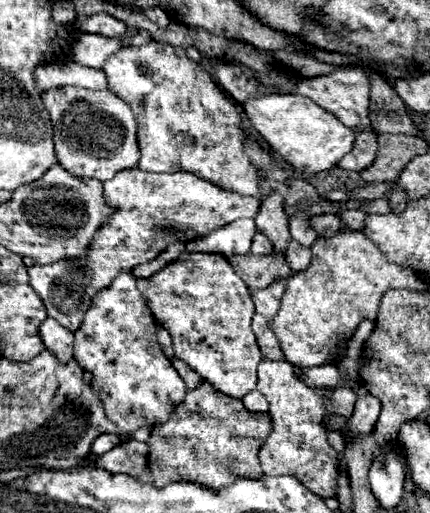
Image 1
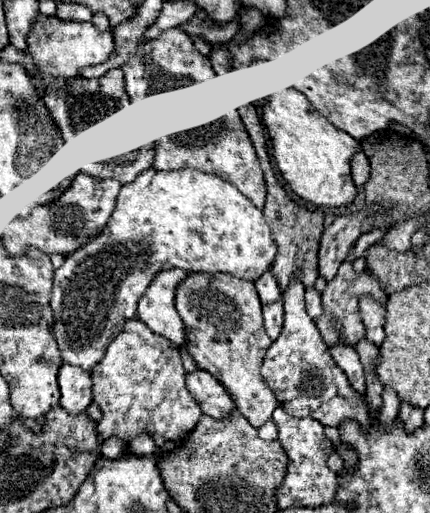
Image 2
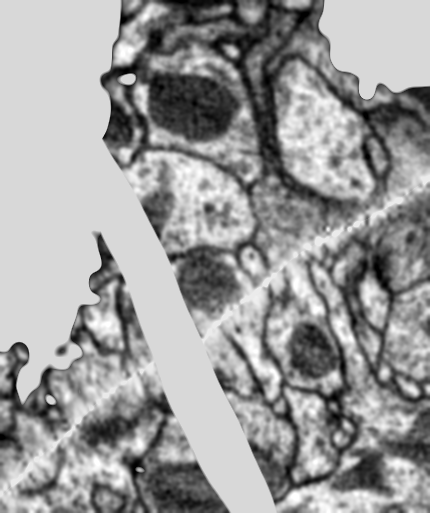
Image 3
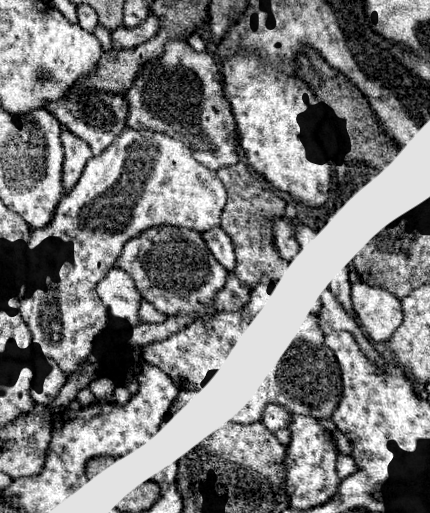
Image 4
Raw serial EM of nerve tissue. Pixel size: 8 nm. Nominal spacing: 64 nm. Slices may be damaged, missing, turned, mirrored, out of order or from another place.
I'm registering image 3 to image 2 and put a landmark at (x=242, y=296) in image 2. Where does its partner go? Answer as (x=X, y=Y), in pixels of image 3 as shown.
(x=228, y=265)

